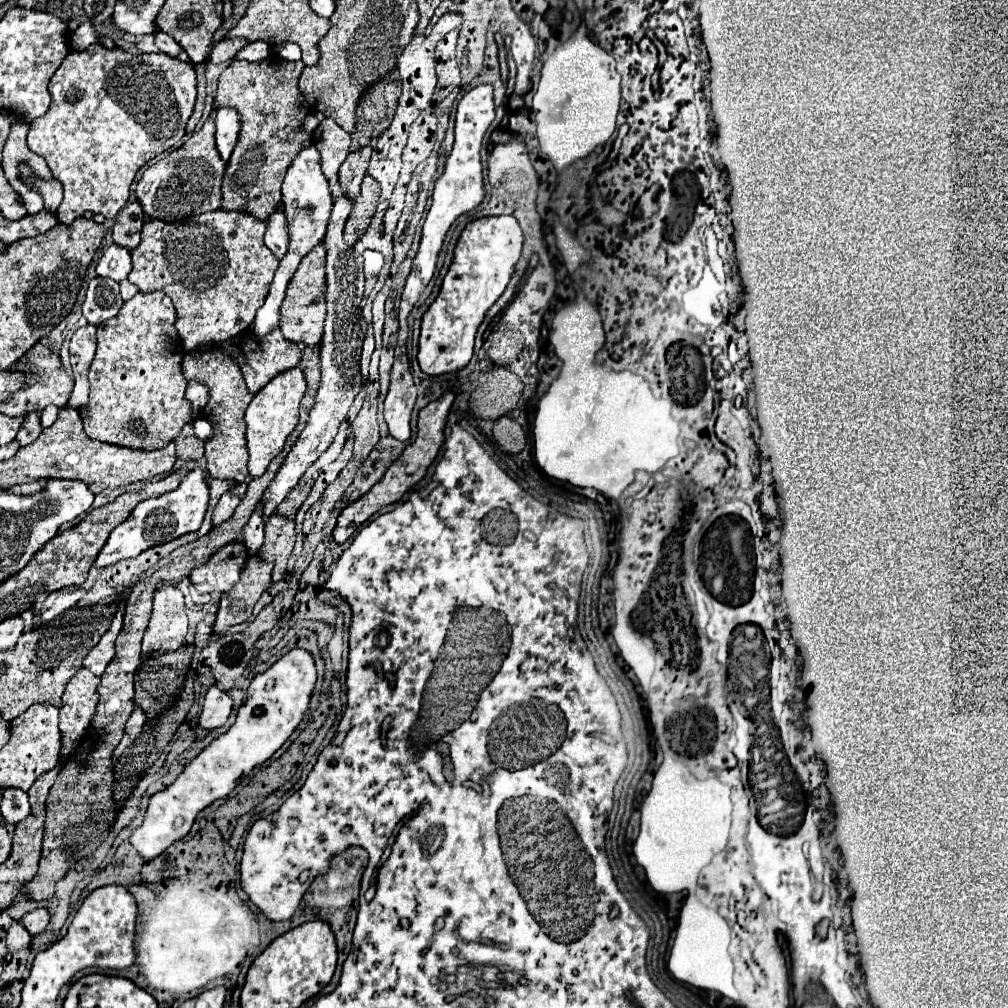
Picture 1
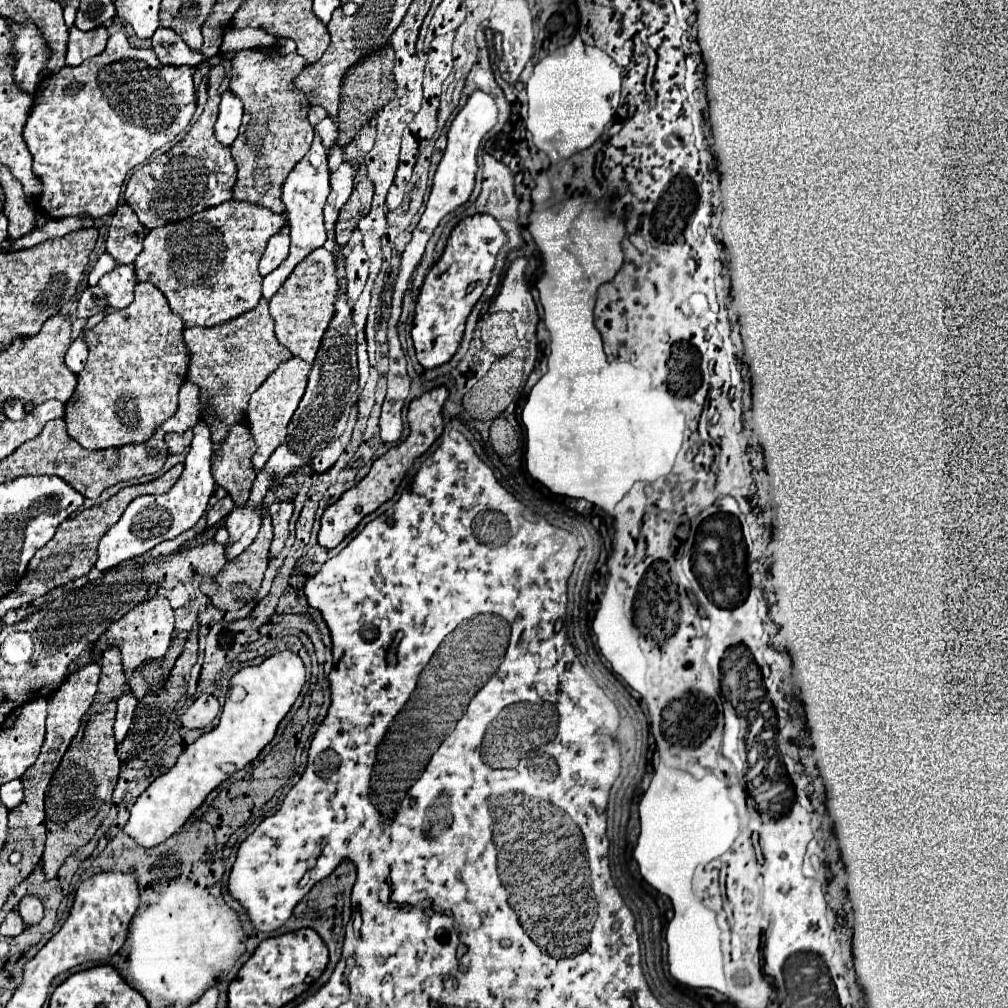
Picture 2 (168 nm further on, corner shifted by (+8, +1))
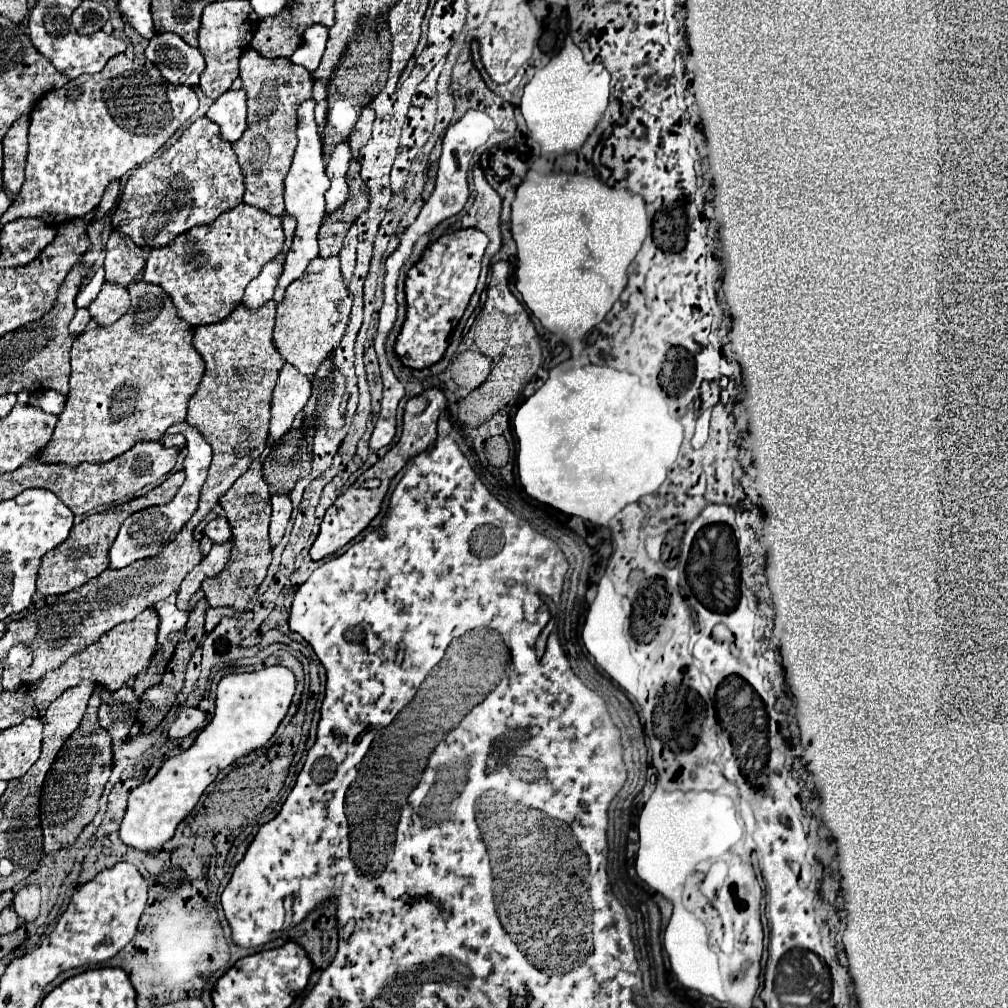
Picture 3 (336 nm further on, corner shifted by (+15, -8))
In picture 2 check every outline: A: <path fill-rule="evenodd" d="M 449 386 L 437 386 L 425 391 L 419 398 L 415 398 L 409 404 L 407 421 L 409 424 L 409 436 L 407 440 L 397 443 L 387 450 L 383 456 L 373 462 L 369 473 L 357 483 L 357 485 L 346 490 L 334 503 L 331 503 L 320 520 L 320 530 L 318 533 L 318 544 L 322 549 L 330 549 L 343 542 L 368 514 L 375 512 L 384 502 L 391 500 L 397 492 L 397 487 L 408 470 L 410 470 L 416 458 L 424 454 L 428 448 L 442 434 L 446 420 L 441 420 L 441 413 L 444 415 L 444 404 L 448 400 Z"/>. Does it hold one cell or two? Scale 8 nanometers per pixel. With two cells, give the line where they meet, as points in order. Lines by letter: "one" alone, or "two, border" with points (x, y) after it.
A: one

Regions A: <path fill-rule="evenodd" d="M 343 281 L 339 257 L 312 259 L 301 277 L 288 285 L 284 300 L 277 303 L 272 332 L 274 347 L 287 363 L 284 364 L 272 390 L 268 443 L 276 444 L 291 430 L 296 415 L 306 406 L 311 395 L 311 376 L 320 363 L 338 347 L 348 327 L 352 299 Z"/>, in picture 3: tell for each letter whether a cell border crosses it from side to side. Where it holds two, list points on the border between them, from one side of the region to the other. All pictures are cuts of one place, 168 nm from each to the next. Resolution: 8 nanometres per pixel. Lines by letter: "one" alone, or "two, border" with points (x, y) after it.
A: two, border (287, 362), (293, 364), (303, 374), (310, 377)

